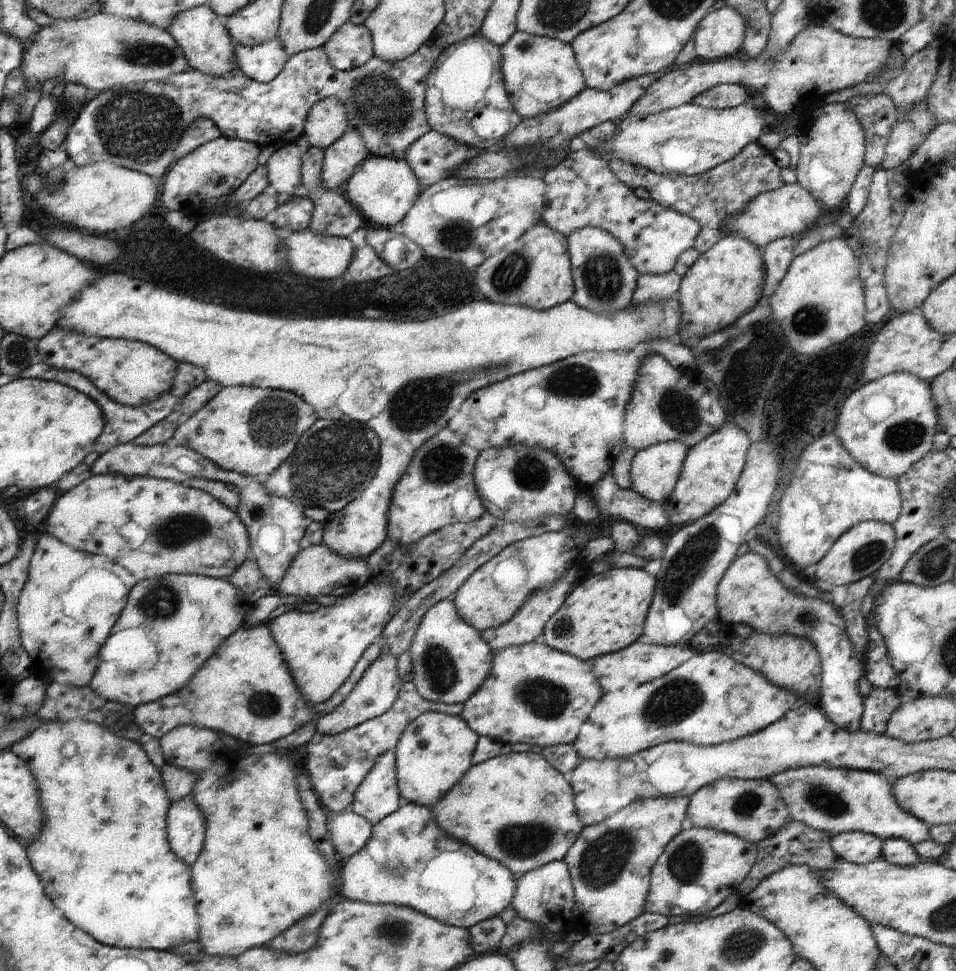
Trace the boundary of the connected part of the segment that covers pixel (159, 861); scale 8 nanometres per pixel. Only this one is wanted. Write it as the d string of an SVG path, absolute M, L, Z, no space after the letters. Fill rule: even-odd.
M50 715L43 719L36 730L12 745L11 751L28 764L28 768L30 768L36 784L38 784L40 808L44 810L44 816L46 816L42 834L36 840L32 840L31 844L25 849L32 868L44 885L48 898L56 904L56 908L64 914L64 918L68 922L72 922L76 928L82 928L94 940L116 948L169 951L171 948L178 948L178 946L186 944L186 942L198 942L198 928L200 926L198 926L198 912L194 908L194 898L192 896L191 865L184 864L180 858L176 858L176 854L168 846L168 840L166 840L166 812L168 812L171 802L168 800L159 769L152 765L152 761L142 749L139 741L120 738L120 736L112 734L112 731L108 730L106 726L100 726L100 724L88 722L88 720L64 721L57 720ZM66 744L74 744L74 748L76 748L74 756L64 756L62 750L64 750Z

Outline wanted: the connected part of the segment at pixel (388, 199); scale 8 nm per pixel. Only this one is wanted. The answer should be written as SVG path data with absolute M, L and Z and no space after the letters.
M369 155L362 162L362 168L347 180L342 191L368 225L391 228L408 214L422 189L405 160Z

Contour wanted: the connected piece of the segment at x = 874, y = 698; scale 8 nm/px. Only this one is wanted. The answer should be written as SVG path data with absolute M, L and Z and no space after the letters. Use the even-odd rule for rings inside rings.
M874 687L864 699L864 712L861 718L861 730L884 734L892 712L901 704L897 689L880 689Z

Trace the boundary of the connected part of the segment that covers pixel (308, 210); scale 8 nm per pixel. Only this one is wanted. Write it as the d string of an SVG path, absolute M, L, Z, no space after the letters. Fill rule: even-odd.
M306 196L292 198L286 204L277 206L276 216L278 217L274 220L273 226L275 228L287 226L297 230L308 229L312 220L312 212L314 212L312 200Z

